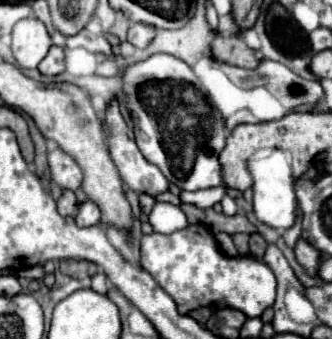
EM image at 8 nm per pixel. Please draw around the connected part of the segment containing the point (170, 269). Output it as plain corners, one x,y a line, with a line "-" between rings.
188,225
170,235
144,235
140,243
142,267
154,281
176,301
180,313
190,313
198,307
230,307
242,311
246,317
260,317
276,297
276,277
264,261
250,257
228,257
214,235
204,225

